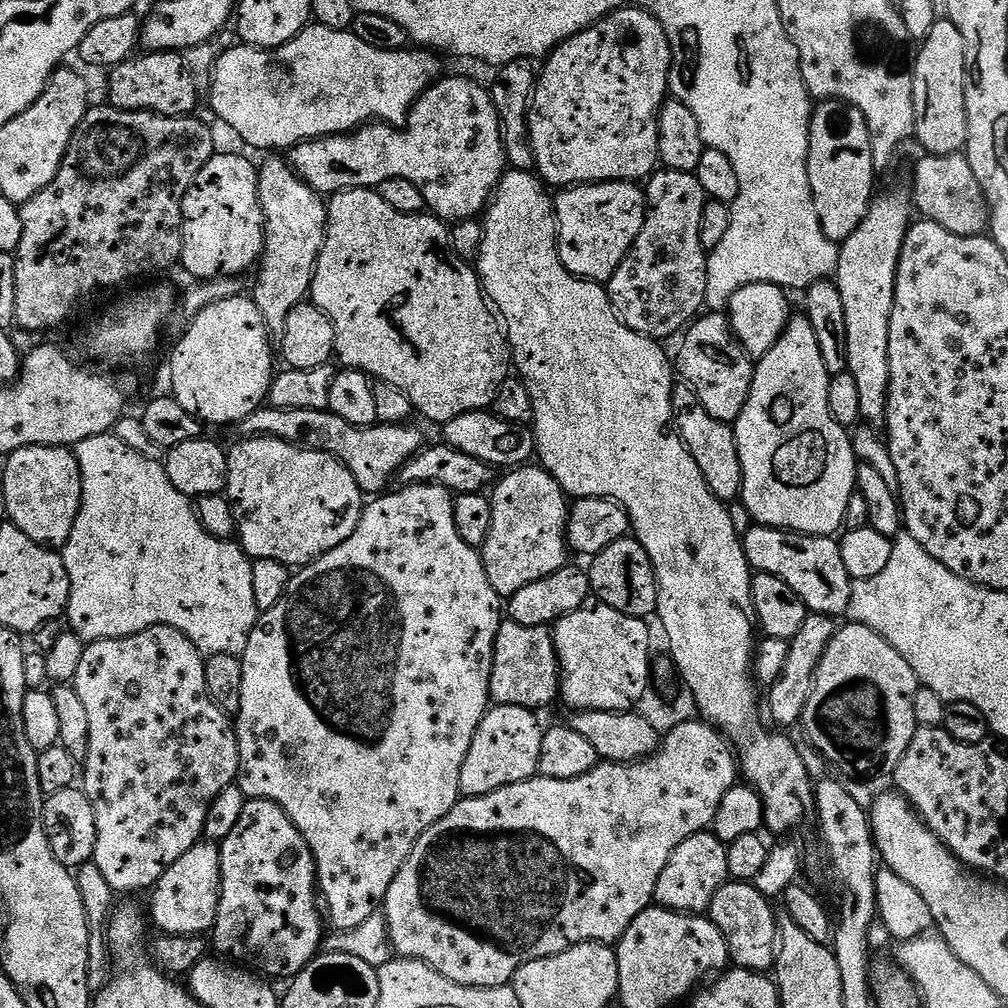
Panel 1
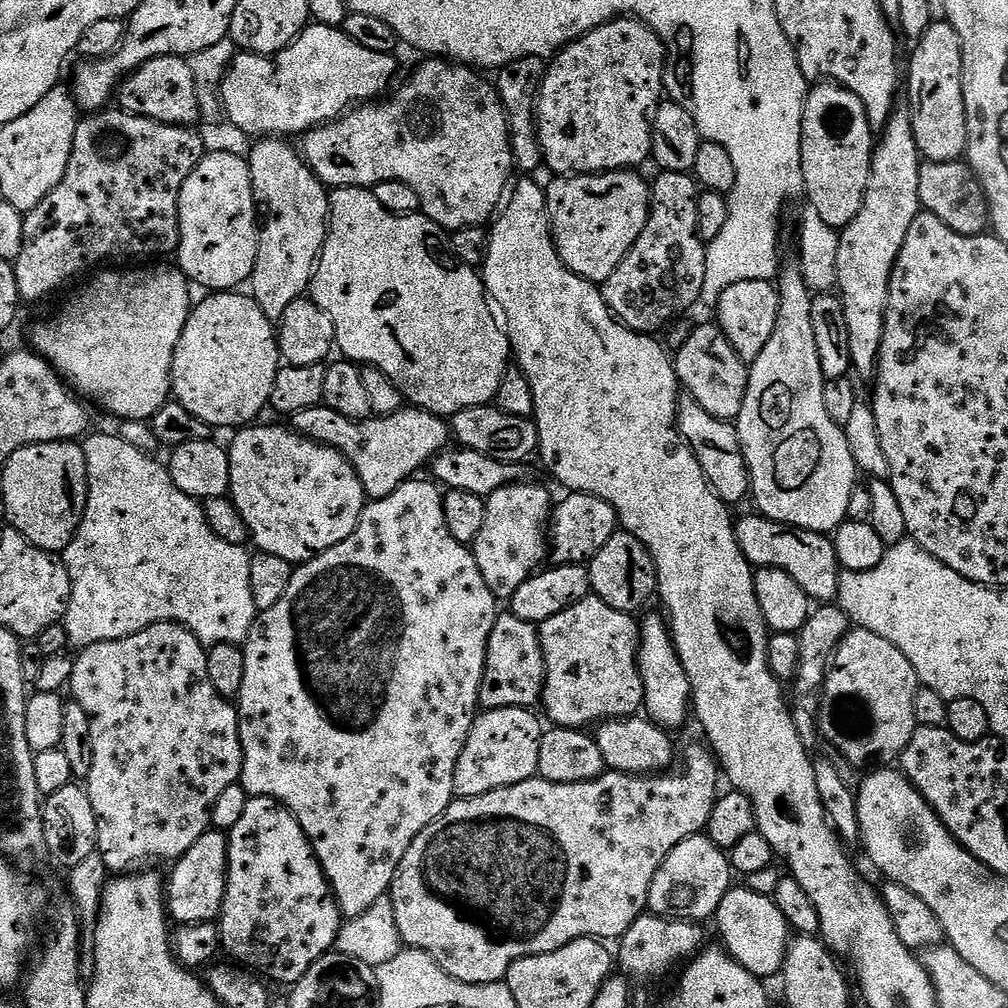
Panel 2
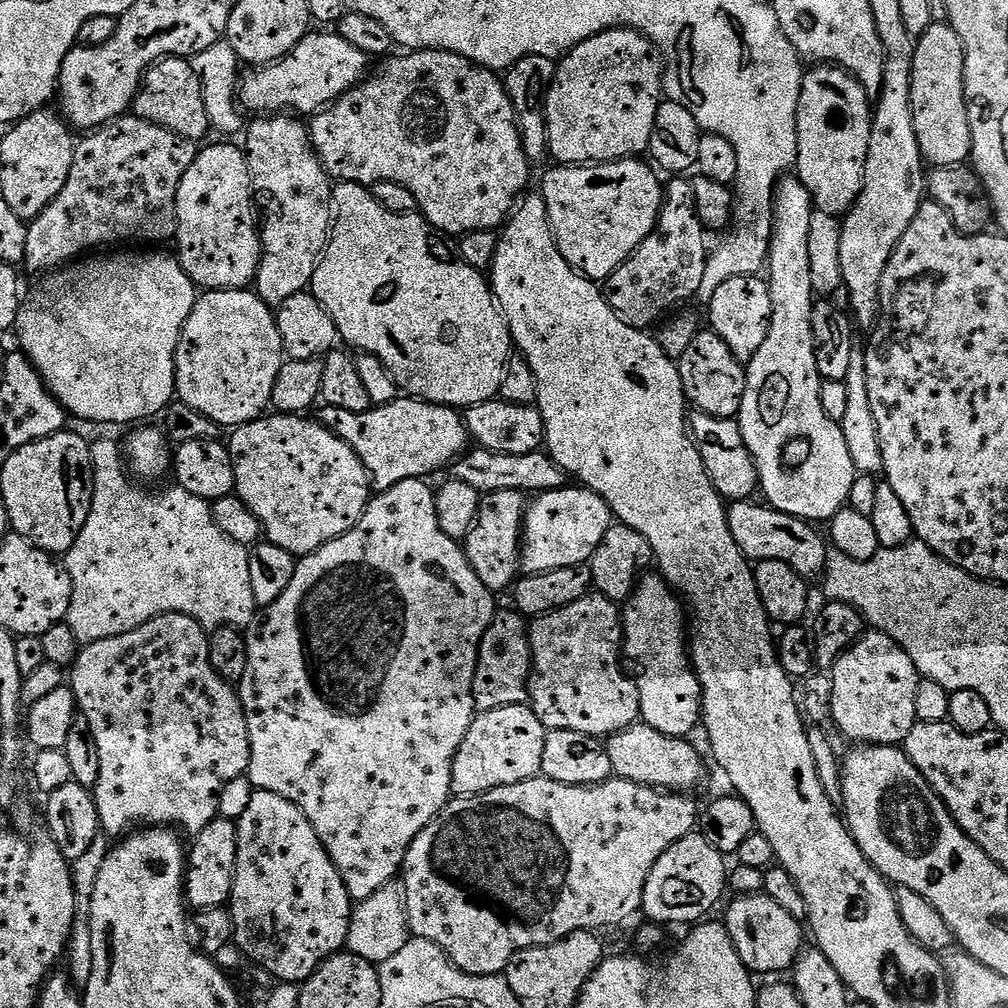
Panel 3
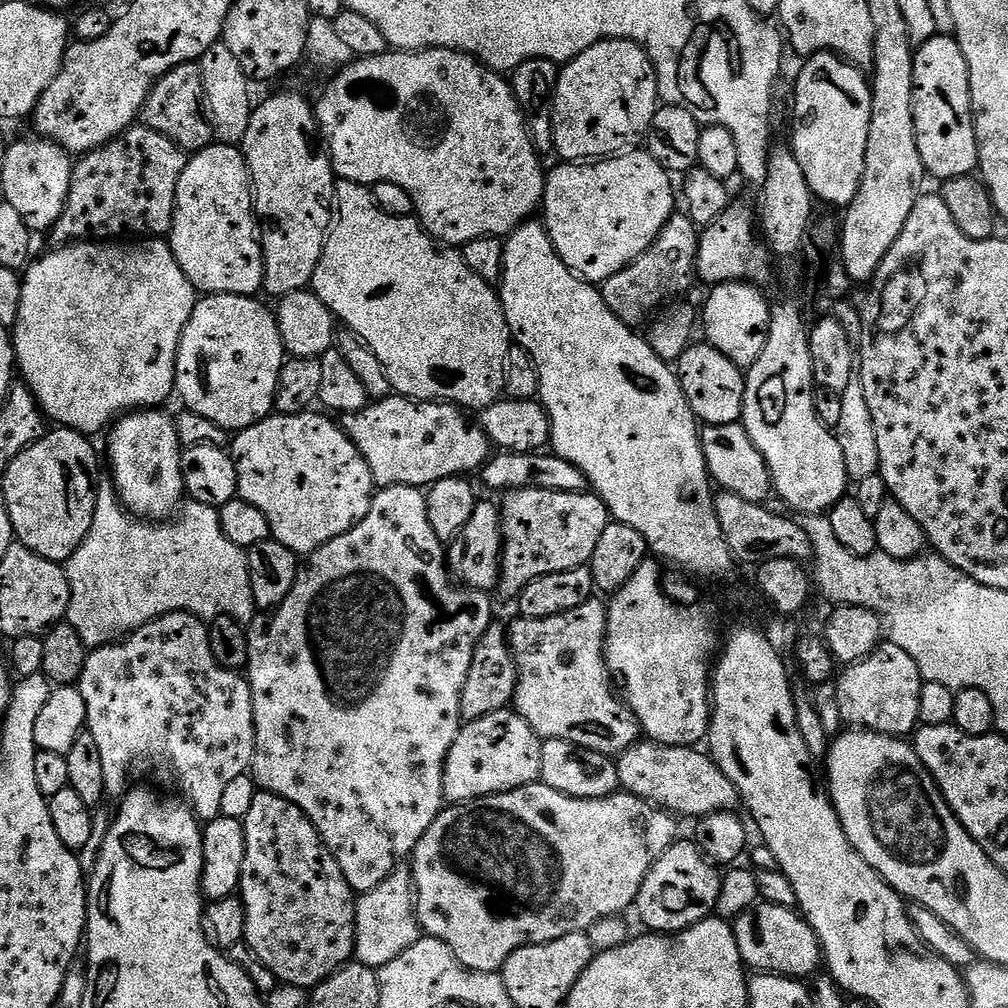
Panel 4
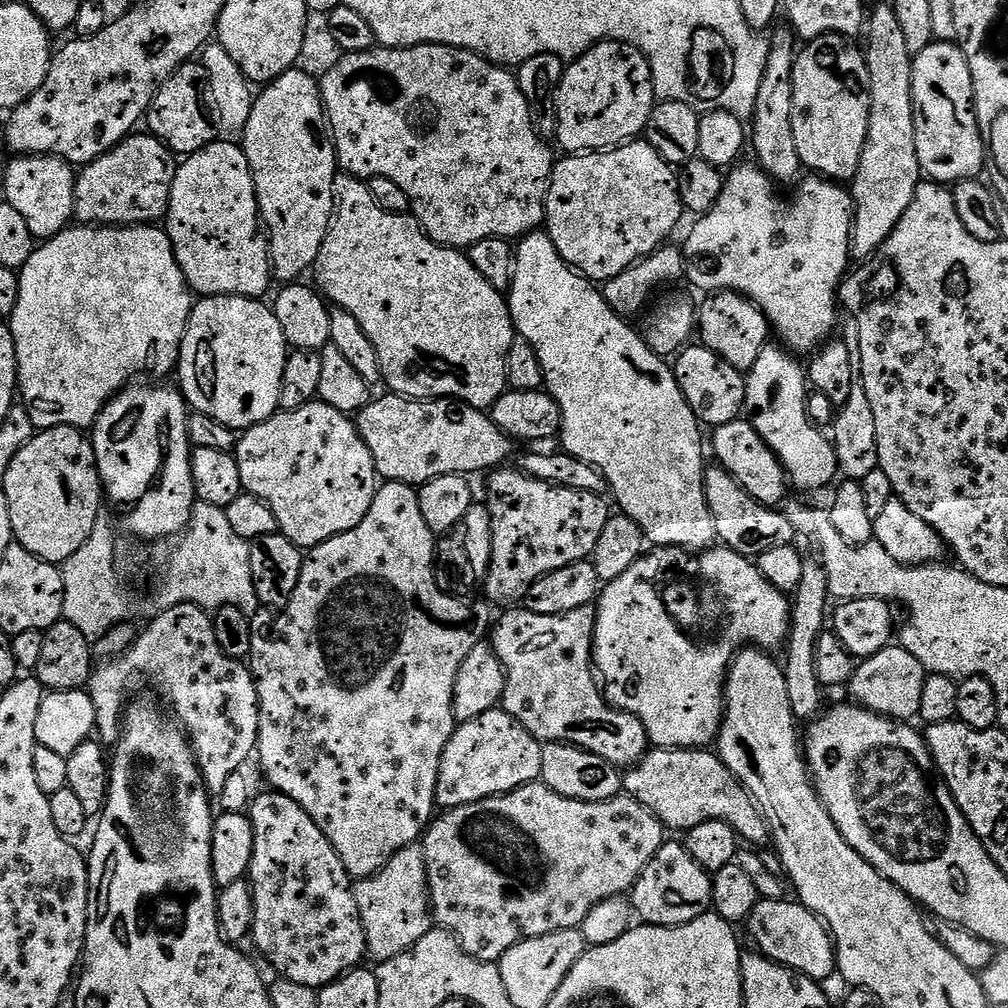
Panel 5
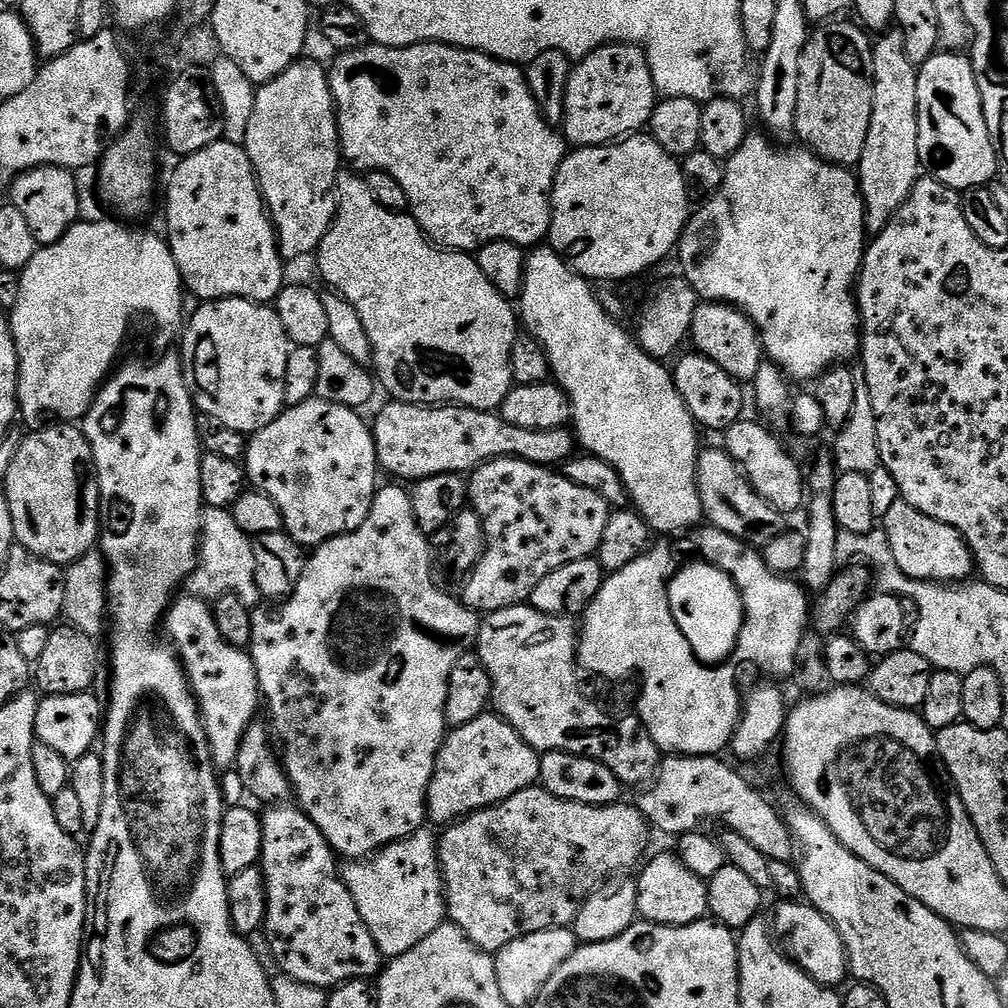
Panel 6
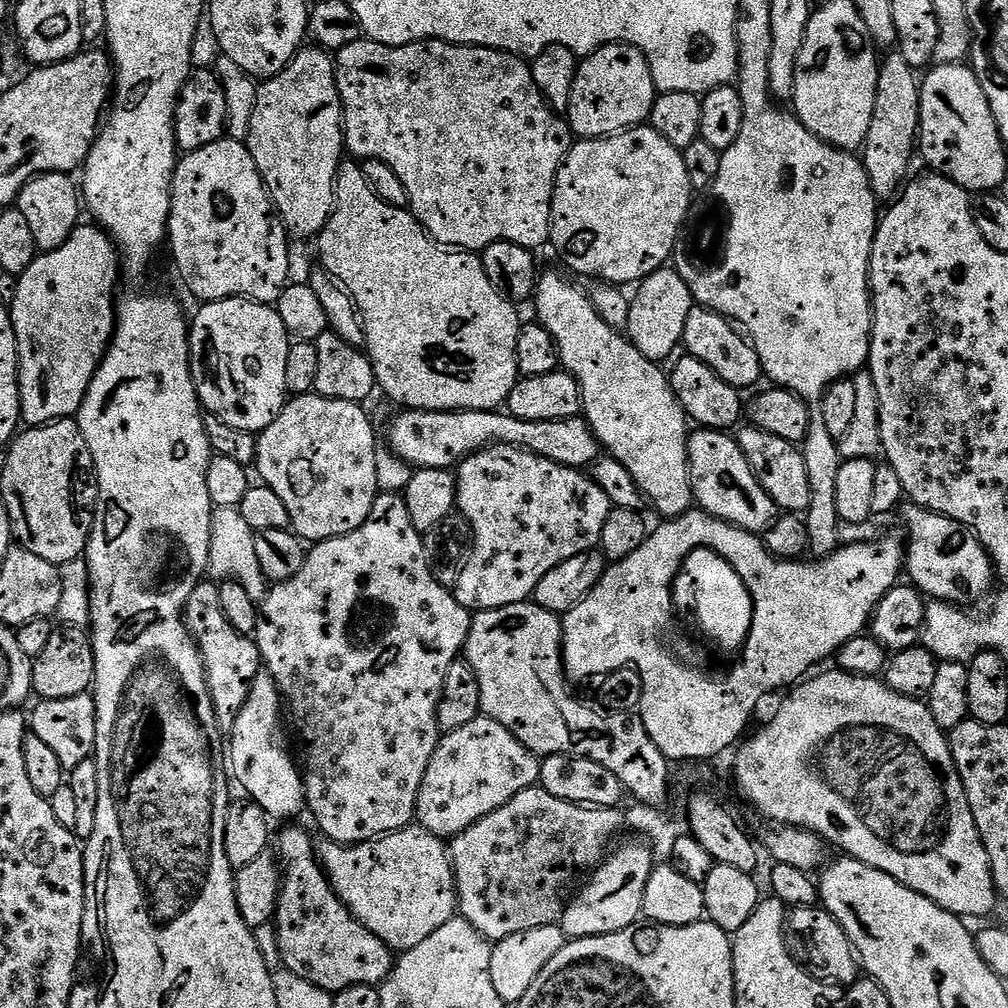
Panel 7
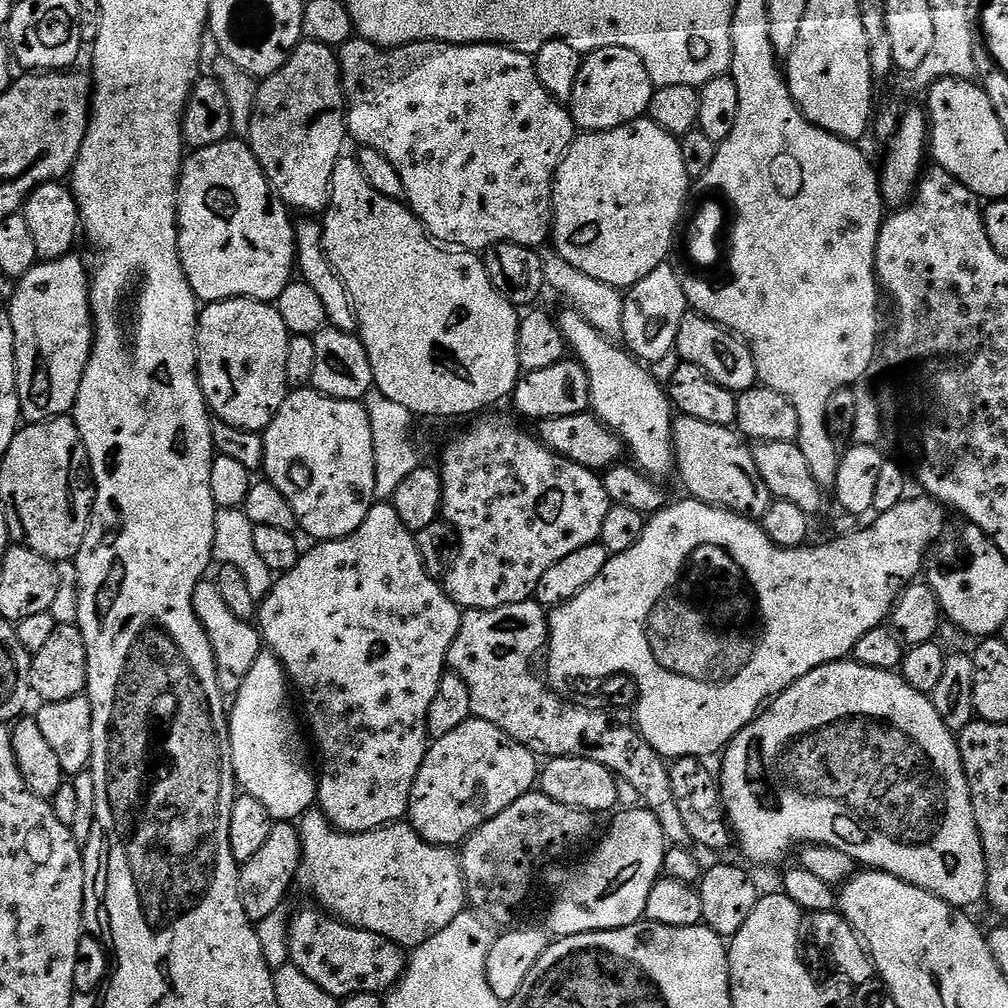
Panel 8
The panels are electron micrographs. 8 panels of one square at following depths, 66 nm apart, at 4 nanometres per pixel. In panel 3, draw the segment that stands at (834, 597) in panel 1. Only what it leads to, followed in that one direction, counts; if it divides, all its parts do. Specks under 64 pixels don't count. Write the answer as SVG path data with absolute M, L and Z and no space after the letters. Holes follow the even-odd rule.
M736 502L728 508L728 525L730 534L734 534L734 542L738 542L738 550L748 557L749 561L773 560L786 562L798 574L805 578L819 577L826 566L829 545L815 532L813 525L806 520L799 520L785 512L757 502Z

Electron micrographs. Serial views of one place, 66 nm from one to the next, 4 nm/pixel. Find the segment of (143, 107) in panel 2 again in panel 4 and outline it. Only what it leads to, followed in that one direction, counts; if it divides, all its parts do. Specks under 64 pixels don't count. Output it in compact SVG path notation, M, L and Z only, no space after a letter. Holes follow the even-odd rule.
M199 63L180 64L157 80L144 103L142 124L143 127L170 138L170 142L174 142L188 154L198 153L213 144L212 127L204 106L204 87Z

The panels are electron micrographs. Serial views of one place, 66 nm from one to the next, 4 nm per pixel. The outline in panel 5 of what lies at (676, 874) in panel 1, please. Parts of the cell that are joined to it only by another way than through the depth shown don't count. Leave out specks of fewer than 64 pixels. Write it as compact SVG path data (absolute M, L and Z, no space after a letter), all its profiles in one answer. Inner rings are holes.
M666 842L650 858L650 862L630 889L630 903L633 913L643 923L673 928L679 924L694 922L712 906L712 876L684 848L683 843Z

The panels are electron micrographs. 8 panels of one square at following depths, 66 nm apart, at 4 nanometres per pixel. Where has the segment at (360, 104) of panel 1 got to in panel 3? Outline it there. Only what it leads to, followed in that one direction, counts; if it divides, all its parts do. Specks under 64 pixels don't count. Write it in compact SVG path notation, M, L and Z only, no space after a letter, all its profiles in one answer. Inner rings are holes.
M312 30L289 56L249 71L252 73L243 77L238 99L249 113L256 112L252 114L315 114L365 79L368 64L370 57L335 31Z

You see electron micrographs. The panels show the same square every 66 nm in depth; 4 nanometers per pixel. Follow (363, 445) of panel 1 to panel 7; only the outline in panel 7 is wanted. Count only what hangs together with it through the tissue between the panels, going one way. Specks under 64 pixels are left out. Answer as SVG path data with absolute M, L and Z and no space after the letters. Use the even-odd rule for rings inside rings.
M404 410L392 420L392 429L388 432L387 447L398 458L417 468L446 468L455 469L468 456L481 452L484 448L491 448L493 444L509 444L515 448L525 448L528 452L538 454L550 462L558 462L567 468L587 469L597 456L601 455L600 443L596 435L589 428L587 420L580 416L562 418L550 422L526 422L526 418L514 418L507 411L493 410L491 412L417 412Z

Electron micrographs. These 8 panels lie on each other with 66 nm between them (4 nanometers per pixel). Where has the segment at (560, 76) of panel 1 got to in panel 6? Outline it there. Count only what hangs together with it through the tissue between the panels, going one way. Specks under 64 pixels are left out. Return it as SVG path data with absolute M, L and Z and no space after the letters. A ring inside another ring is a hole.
M605 44L602 48L596 48L579 61L573 67L568 85L566 86L566 98L564 99L564 122L562 125L562 135L569 145L576 148L597 148L599 144L610 144L617 140L623 140L624 137L639 133L641 130L648 128L648 123L652 117L652 112L655 110L658 103L658 93L654 82L652 81L652 71L648 65L648 60L645 58L643 52L636 47L635 44Z

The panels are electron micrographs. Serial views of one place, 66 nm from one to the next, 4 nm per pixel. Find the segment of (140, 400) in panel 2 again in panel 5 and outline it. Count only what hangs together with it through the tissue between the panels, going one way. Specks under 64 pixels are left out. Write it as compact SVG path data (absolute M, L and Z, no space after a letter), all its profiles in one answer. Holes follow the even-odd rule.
M133 224L131 226L69 226L57 236L43 241L30 254L30 262L19 269L20 289L18 302L10 317L10 327L14 346L16 347L16 378L18 381L18 396L23 407L28 409L33 425L37 429L78 428L91 429L98 414L102 414L105 406L119 394L123 388L129 387L132 380L148 364L148 372L152 376L173 375L180 362L180 347L184 341L184 331L192 313L194 293L188 287L186 278L176 261L174 246L170 242L167 231L163 227L150 224Z

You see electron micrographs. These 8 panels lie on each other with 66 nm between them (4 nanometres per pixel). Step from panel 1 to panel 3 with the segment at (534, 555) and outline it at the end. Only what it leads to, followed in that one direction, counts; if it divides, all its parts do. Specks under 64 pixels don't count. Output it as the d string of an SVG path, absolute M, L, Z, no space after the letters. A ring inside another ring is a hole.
M498 490L480 497L478 518L470 534L462 541L464 554L474 574L478 574L482 586L493 594L501 594L513 587L518 579L520 566L520 546L524 535L525 493L514 490Z

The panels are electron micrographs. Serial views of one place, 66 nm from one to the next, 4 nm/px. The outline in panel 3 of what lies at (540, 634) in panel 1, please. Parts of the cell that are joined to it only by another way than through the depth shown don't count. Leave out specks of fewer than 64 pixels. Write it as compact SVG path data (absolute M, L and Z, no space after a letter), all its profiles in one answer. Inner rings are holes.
M501 607L496 611L478 646L478 662L474 670L472 691L477 713L498 710L502 706L529 703L528 684L532 680L532 651L528 641L528 624L519 612L508 608Z

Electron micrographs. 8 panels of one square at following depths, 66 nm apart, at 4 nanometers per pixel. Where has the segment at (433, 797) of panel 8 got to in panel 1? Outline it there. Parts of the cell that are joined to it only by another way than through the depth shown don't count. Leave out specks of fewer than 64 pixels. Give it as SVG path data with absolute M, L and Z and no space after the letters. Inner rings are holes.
M497 704L489 707L487 714L482 718L482 722L474 734L474 742L470 742L470 750L466 754L466 762L462 762L461 797L485 796L502 786L510 786L523 780L531 780L539 773L544 728L536 716L539 715L533 709L523 708L522 706Z

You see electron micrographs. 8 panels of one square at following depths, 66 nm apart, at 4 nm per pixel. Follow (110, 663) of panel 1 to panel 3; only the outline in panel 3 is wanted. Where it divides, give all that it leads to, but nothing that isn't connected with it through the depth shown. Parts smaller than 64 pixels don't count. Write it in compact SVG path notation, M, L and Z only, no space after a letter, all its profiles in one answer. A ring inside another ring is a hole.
M166 614L138 626L138 630L130 630L130 634L118 634L118 638L102 638L102 642L81 647L78 658L70 669L70 687L79 715L84 716L86 722L90 722L90 730L94 730L94 738L98 742L98 782L94 795L103 835L120 838L131 833L137 826L167 826L189 834L206 830L206 826L210 826L210 822L220 816L222 790L226 790L226 786L234 782L234 778L247 773L250 762L250 734L246 730L244 707L239 691L229 681L223 680L218 670L214 670L210 662L208 637L209 633L194 618L186 614Z

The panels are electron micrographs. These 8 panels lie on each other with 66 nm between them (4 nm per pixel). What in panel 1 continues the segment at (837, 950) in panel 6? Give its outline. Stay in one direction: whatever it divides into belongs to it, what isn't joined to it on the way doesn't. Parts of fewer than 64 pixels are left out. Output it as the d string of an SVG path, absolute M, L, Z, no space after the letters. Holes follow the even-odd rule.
M729 879L714 894L710 918L722 930L728 943L731 963L738 968L748 968L751 972L767 973L776 963L778 947L778 915L772 909L773 901L763 896L755 883Z

